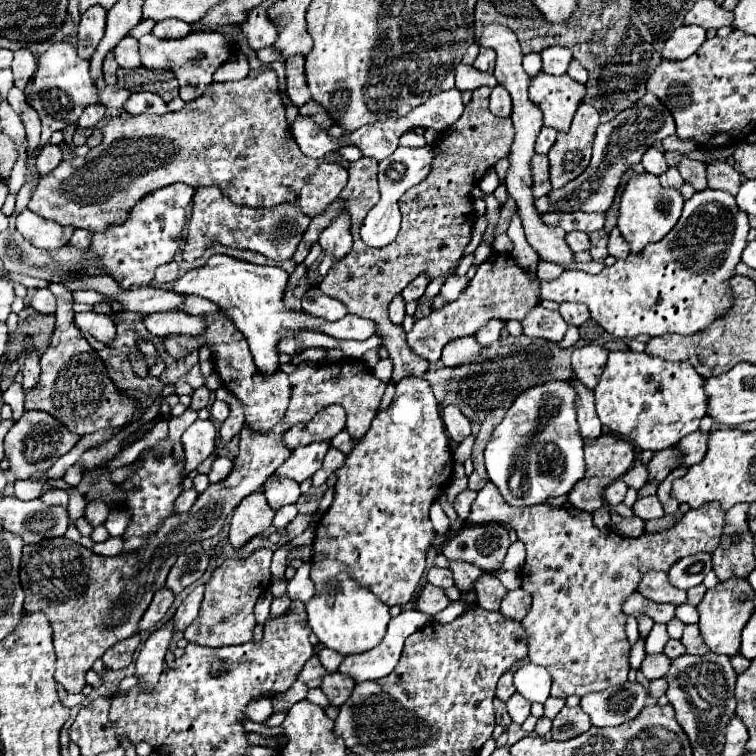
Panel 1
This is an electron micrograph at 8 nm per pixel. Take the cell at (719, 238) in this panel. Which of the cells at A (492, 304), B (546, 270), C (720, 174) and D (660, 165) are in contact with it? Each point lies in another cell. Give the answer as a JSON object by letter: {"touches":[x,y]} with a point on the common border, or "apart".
{"A":{"touches":[539,291]},"B":{"touches":[554,278]},"C":{"touches":[722,190]},"D":"apart"}

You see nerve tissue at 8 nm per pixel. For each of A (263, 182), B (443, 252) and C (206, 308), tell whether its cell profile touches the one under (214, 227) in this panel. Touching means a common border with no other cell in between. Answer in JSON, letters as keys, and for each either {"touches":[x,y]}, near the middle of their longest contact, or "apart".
{"A":{"touches":[252,206]},"B":{"touches":[301,239]},"C":"apart"}

